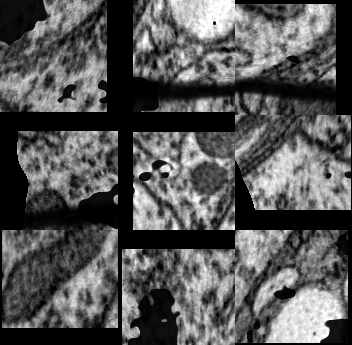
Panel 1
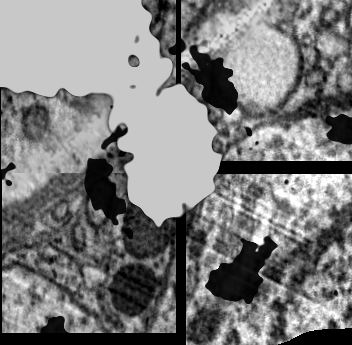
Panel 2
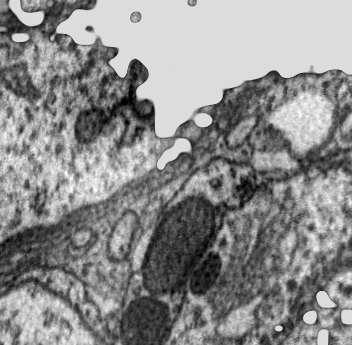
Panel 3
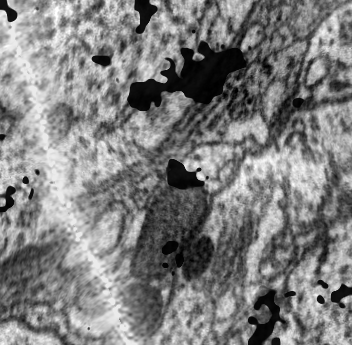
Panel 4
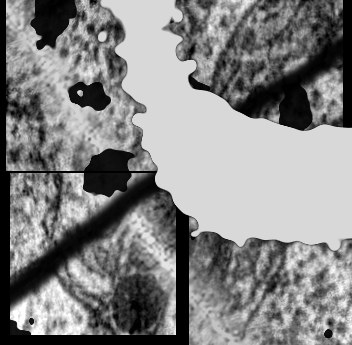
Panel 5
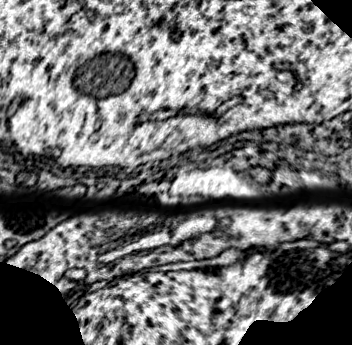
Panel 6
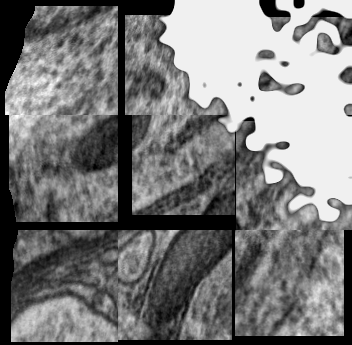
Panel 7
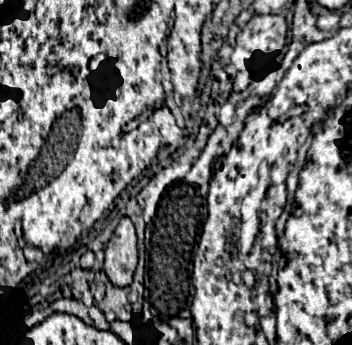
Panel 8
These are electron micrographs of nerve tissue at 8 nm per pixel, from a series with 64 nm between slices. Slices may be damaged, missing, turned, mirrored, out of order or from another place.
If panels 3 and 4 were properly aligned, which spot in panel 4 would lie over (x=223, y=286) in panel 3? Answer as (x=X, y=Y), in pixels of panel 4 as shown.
(x=219, y=270)

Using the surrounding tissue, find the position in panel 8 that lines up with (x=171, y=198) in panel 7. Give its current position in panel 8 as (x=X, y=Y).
(x=123, y=194)

